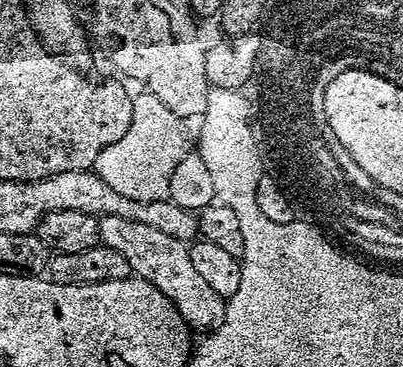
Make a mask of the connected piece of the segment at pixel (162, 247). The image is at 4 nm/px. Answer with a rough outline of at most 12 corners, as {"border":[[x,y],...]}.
{"border":[[122,215],[99,218],[99,244],[154,283],[193,331],[222,323],[226,298],[185,242]]}

